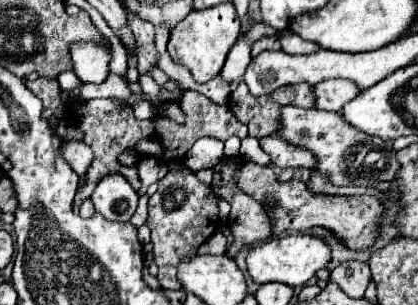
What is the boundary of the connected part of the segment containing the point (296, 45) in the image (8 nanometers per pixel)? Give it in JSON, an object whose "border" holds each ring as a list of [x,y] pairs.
{"border":[[[296,34],[281,36],[280,40],[282,51],[288,54],[310,54],[320,49],[315,43],[304,41]]]}

